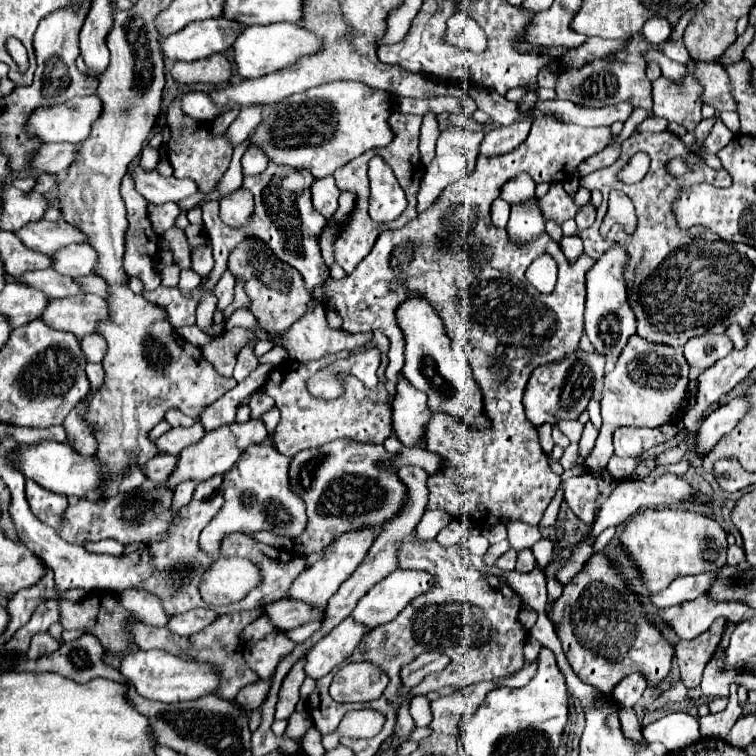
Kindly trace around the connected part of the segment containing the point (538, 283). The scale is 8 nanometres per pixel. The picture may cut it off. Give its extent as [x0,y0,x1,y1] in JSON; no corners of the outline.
[527,254,557,294]

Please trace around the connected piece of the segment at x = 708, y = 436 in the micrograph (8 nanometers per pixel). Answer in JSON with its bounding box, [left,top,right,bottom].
[695,396,747,456]

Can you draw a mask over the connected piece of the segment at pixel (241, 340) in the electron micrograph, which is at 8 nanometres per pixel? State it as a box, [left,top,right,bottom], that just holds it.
[201,327,257,378]

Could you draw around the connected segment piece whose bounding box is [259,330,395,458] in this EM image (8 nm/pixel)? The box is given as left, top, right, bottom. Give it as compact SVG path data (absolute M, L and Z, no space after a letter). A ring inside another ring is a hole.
M375 330L369 344L377 344L381 348L383 362L381 362L381 368L379 368L379 386L371 390L371 388L365 388L363 382L359 382L357 378L349 376L347 382L345 382L345 394L337 400L325 402L325 400L319 400L319 398L313 398L307 392L305 380L309 376L313 376L317 370L321 370L323 366L331 364L333 360L349 356L347 350L337 352L337 354L327 354L319 360L311 360L311 362L303 362L303 364L297 362L297 360L283 360L281 364L277 364L271 370L271 374L267 376L267 382L259 388L259 392L271 396L275 400L279 412L281 412L281 420L279 420L275 432L268 435L268 439L283 456L293 458L301 450L323 446L323 444L333 442L337 438L349 438L349 440L355 440L355 442L383 444L385 438L395 434L395 430L391 426L391 408L385 404L385 400L387 400L385 368L389 364L389 358L387 358L389 338L381 330Z

